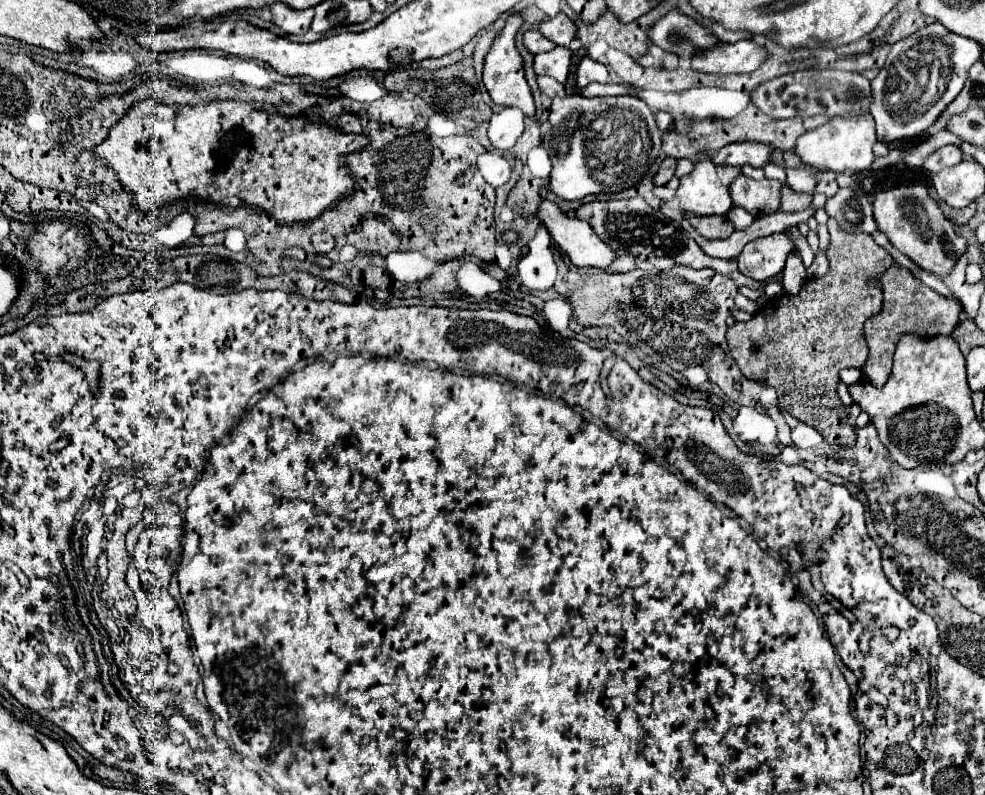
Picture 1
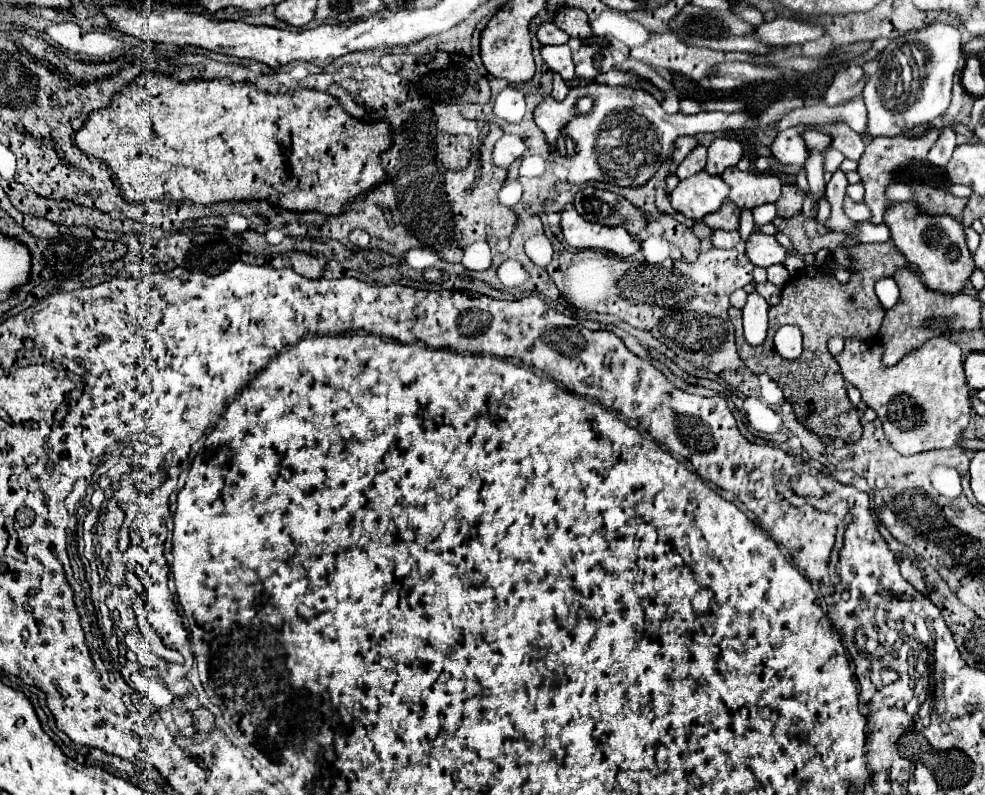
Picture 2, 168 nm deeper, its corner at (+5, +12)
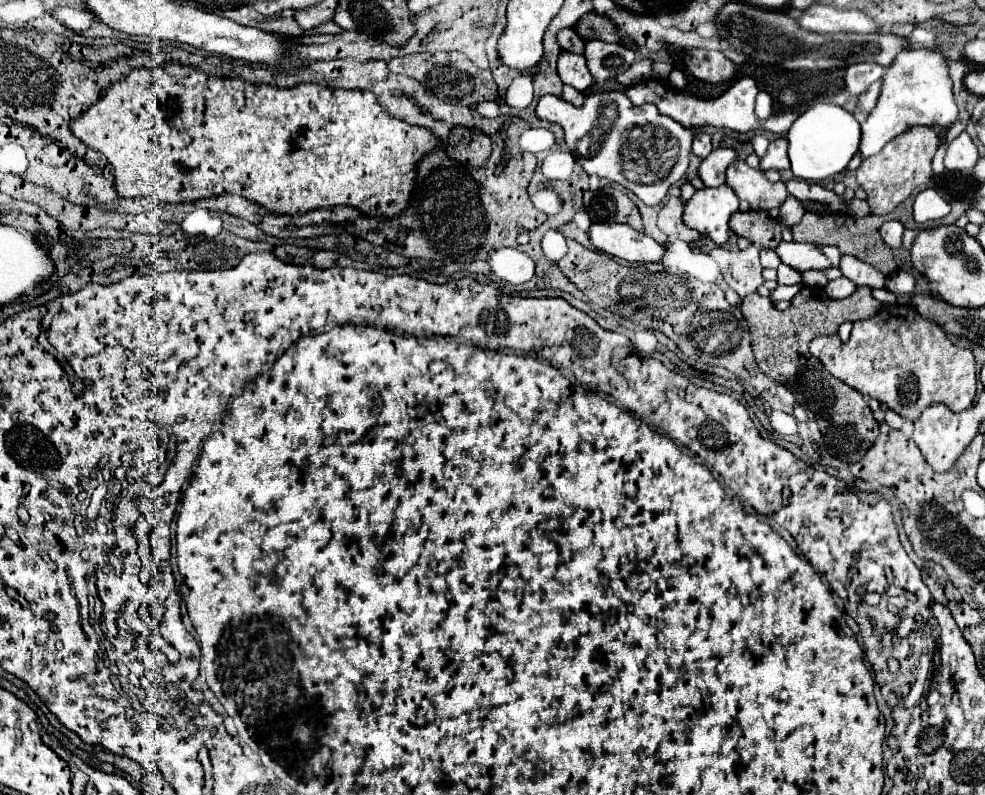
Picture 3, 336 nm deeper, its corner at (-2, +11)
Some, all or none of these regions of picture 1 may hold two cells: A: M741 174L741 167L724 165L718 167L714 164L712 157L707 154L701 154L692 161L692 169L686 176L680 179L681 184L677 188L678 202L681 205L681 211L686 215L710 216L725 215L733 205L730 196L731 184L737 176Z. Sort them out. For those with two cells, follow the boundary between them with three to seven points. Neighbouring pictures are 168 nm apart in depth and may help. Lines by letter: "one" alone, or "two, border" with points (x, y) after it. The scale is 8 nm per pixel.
A: one

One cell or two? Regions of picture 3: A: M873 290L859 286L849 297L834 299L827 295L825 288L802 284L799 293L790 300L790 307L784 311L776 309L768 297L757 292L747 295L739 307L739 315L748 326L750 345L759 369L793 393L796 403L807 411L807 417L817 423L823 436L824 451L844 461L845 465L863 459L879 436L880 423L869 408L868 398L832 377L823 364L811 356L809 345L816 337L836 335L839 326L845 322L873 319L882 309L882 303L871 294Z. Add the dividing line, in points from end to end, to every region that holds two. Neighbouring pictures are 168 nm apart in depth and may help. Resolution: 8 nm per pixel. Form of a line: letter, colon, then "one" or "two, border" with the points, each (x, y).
A: one

